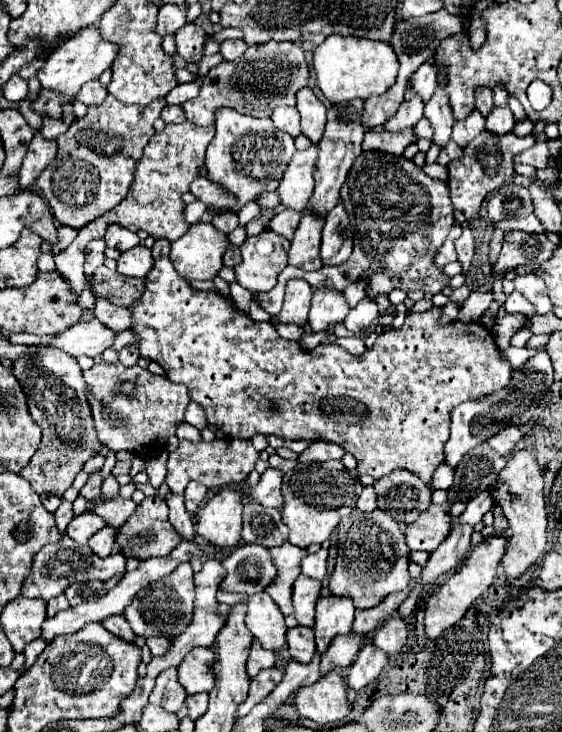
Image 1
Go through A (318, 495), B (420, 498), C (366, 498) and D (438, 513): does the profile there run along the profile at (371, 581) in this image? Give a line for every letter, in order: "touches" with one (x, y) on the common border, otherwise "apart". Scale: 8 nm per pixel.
A: touches (343, 517)
B: touches (388, 514)
C: touches (365, 512)
D: touches (406, 543)

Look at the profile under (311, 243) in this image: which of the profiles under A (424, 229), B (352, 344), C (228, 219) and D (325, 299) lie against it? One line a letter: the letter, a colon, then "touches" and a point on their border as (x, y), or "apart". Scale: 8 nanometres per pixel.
A: touches (303, 269)
B: apart
C: apart
D: apart

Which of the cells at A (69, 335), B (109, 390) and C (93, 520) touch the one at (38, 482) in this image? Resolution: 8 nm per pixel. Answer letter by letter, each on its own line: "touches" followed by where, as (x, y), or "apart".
A: touches (62, 350)
B: touches (90, 409)
C: apart

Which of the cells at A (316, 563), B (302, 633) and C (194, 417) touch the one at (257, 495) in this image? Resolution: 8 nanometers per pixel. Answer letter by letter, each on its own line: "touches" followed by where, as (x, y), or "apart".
A: apart
B: apart
C: apart

